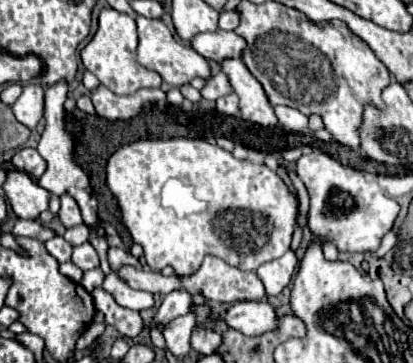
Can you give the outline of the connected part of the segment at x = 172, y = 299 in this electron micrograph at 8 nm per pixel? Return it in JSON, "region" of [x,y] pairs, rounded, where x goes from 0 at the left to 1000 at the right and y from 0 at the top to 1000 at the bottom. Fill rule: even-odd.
{"region":[[[453,796],[414,802],[414,807],[395,824],[395,835],[390,835],[390,846],[385,846],[385,857],[380,857],[380,868],[375,868],[375,879],[370,879],[366,895],[370,895],[370,901],[375,901],[375,890],[400,895],[400,890],[419,884],[419,879],[433,873],[433,868],[453,868],[453,862],[458,862],[458,840],[462,840],[462,813],[458,813]]]}

